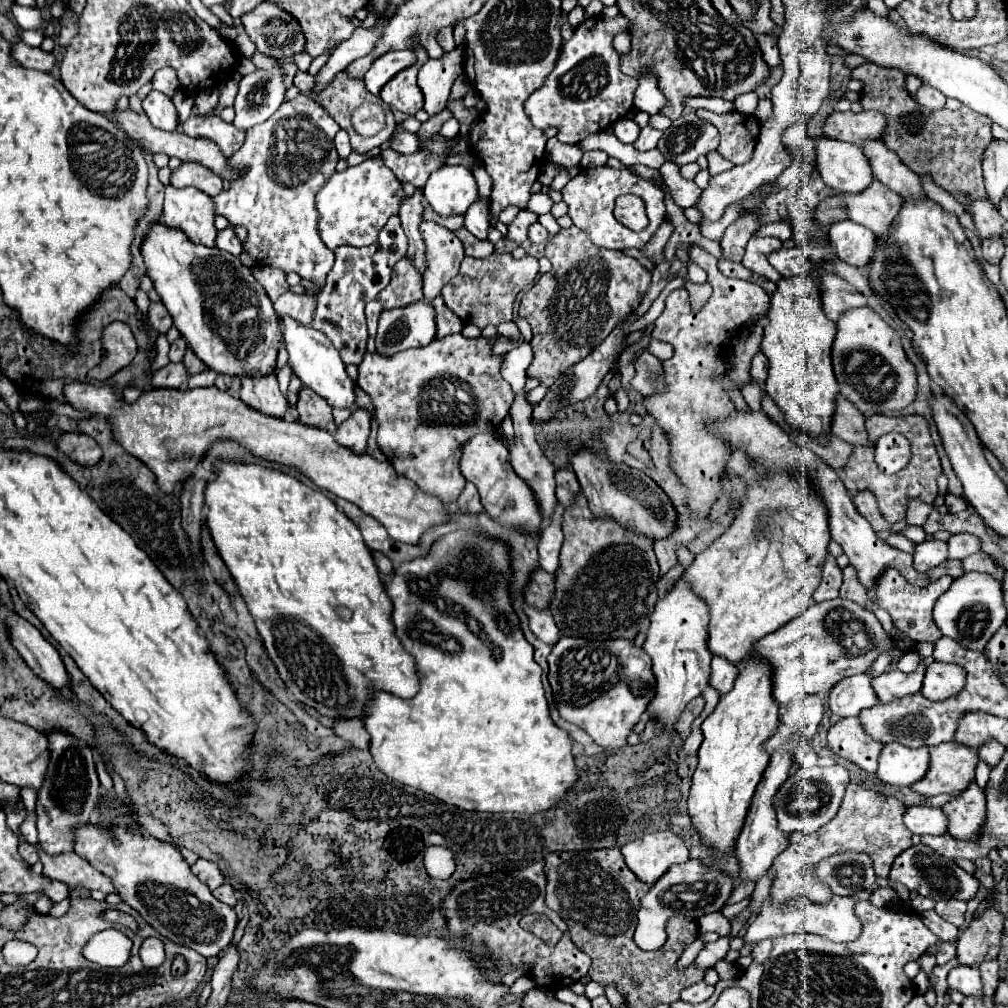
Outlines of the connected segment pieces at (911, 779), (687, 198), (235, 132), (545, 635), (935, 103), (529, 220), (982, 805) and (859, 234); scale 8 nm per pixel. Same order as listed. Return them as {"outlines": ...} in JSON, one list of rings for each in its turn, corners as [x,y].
{"outlines":[[[[886,744],[882,748],[880,766],[876,776],[884,784],[910,786],[926,776],[930,768],[930,752],[926,746],[908,748],[902,744]]],[[[666,162],[662,168],[660,168],[660,174],[662,178],[666,180],[676,204],[680,208],[690,208],[690,206],[698,206],[700,202],[700,194],[702,190],[692,182],[692,180],[684,180],[680,174],[678,174],[678,166],[674,166],[672,162]]],[[[192,114],[182,124],[182,128],[184,128],[184,134],[192,138],[208,138],[214,144],[218,144],[220,152],[226,158],[232,156],[236,150],[240,150],[240,146],[244,144],[244,130],[236,128],[234,124],[226,124],[220,116],[202,118],[198,114]]],[[[522,604],[524,612],[528,614],[528,620],[530,620],[530,630],[536,634],[536,638],[540,638],[542,642],[546,644],[554,644],[558,640],[558,628],[554,624],[554,618],[550,616],[548,610],[538,610],[530,604]]],[[[922,84],[922,88],[918,88],[914,98],[916,98],[918,104],[922,104],[922,106],[926,106],[930,110],[940,110],[940,108],[944,108],[944,102],[946,102],[946,98],[938,90],[928,88],[926,84]]],[[[520,210],[520,214],[508,224],[508,234],[506,234],[506,238],[512,240],[512,242],[524,242],[524,240],[528,238],[528,236],[526,236],[528,226],[534,224],[536,220],[538,220],[536,214],[532,214],[532,212],[528,212],[528,210]]],[[[970,784],[958,798],[942,806],[946,816],[950,816],[950,834],[958,840],[978,840],[982,834],[982,824],[986,822],[986,800],[984,792]]],[[[852,220],[836,222],[830,226],[830,242],[836,248],[838,258],[856,268],[864,268],[872,262],[876,240],[878,238],[874,232],[854,224]]]]}

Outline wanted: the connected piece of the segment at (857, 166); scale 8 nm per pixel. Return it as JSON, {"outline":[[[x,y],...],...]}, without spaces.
{"outline":[[[814,138],[814,144],[818,154],[816,168],[826,186],[844,194],[858,194],[872,184],[870,162],[858,146],[830,138]]]}

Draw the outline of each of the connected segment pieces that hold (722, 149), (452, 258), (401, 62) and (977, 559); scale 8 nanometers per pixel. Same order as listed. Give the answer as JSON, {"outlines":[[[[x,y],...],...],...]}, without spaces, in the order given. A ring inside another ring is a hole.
{"outlines":[[[[696,110],[698,118],[712,122],[720,130],[718,152],[732,164],[746,164],[754,152],[760,134],[760,122],[754,116],[740,112],[714,114],[710,110]]],[[[422,222],[420,232],[426,244],[428,260],[428,270],[424,276],[424,300],[434,300],[442,286],[446,286],[458,274],[460,262],[464,260],[464,250],[454,232],[444,226]]],[[[386,52],[366,72],[364,82],[372,94],[380,94],[382,86],[390,82],[402,68],[416,62],[416,52]]],[[[980,552],[974,554],[974,556],[968,556],[966,560],[962,560],[962,568],[964,568],[964,572],[994,574],[994,564],[990,564],[990,560],[986,560],[986,556],[982,556]]]]}

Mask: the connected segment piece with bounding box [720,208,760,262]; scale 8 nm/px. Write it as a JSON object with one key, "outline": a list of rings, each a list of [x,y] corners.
{"outline":[[[746,208],[740,218],[736,218],[736,222],[732,222],[726,228],[726,234],[722,238],[722,252],[728,260],[732,262],[740,262],[742,260],[742,252],[746,248],[746,242],[754,236],[754,232],[760,228],[760,220],[758,220],[758,210],[756,208]]]}

